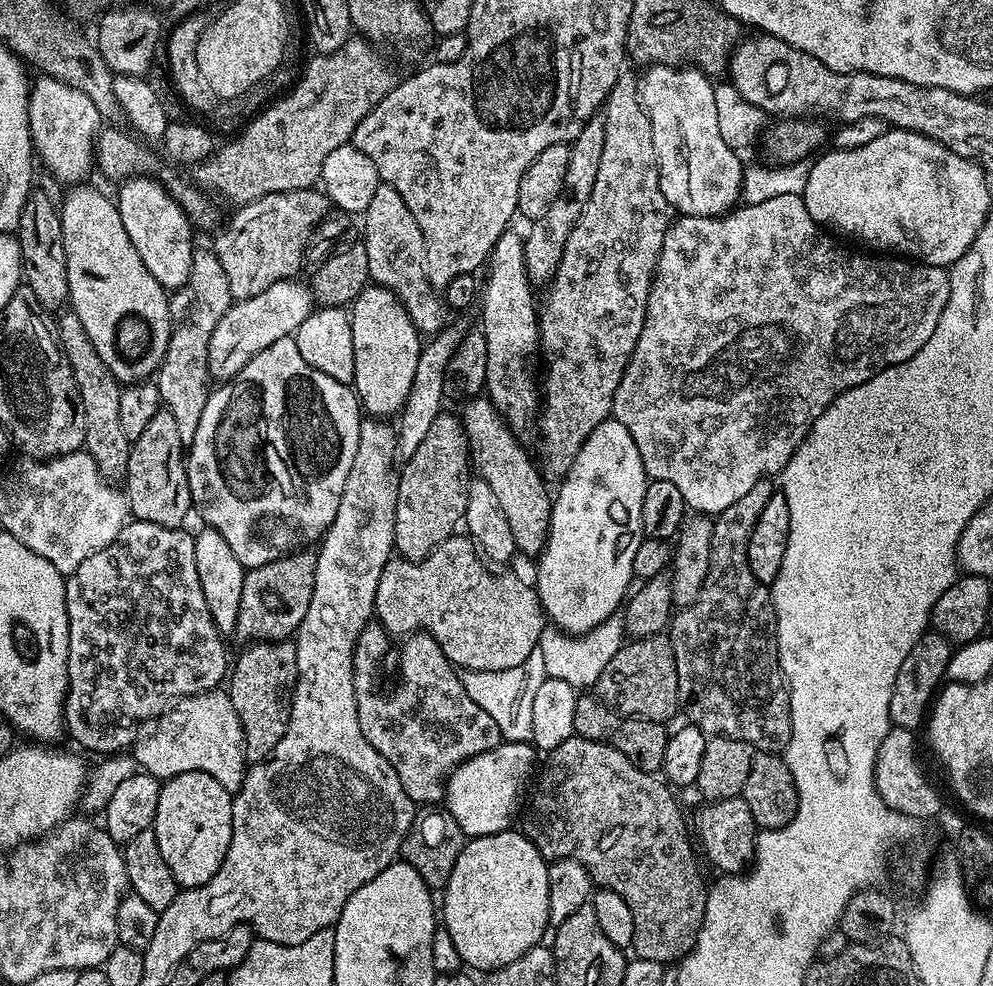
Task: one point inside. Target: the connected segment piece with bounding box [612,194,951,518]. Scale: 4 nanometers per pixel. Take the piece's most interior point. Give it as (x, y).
(756, 320)

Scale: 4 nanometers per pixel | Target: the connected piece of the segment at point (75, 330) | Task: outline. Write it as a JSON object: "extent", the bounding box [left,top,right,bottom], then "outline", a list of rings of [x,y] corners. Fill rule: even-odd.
{"extent":[54,310,130,478],"outline":[[[64,310],[59,313],[59,316],[60,325],[57,323],[54,331],[64,349],[64,356],[68,359],[70,370],[76,373],[78,395],[86,422],[83,451],[91,454],[105,478],[127,477],[130,441],[126,438],[126,433],[122,431],[118,407],[122,385],[119,380],[114,380],[105,374],[108,371],[106,362],[102,362],[98,350],[94,350],[94,342],[90,342],[90,334],[86,334],[86,326],[82,326],[78,314],[71,310]]]}

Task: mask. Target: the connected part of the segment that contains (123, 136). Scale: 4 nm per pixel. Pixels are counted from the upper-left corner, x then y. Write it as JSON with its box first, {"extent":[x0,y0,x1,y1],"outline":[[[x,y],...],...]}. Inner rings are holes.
{"extent":[94,126,218,229],"outline":[[[108,126],[97,135],[94,145],[94,164],[98,172],[101,172],[104,176],[109,176],[112,180],[116,180],[115,182],[123,182],[130,176],[158,176],[160,183],[179,202],[184,212],[187,213],[197,227],[213,227],[212,229],[215,229],[217,227],[218,210],[210,201],[213,199],[189,179],[186,181],[168,167],[162,167],[161,160],[146,145],[139,144],[139,142],[144,142],[141,142],[135,135],[129,134],[127,131],[124,133],[124,130],[120,126]]]}

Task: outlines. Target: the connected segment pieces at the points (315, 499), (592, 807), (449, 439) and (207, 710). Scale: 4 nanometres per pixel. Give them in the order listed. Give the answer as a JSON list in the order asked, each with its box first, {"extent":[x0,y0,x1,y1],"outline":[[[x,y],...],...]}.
[{"extent":[186,336,362,569],"outline":[[[292,336],[278,338],[266,350],[262,350],[230,381],[221,383],[217,390],[209,391],[208,401],[202,410],[202,419],[198,421],[198,431],[194,434],[192,443],[186,452],[186,467],[188,470],[188,485],[192,495],[195,511],[204,512],[203,523],[207,527],[218,530],[222,538],[238,554],[238,562],[242,562],[245,569],[257,568],[266,562],[274,562],[291,552],[312,546],[321,539],[322,534],[334,522],[334,514],[338,514],[338,502],[342,502],[342,490],[346,486],[346,477],[350,475],[350,465],[354,463],[354,454],[358,451],[358,434],[362,409],[360,398],[349,385],[330,378],[330,374],[322,374],[322,370],[314,370],[306,358],[302,358],[295,339]]]},{"extent":[522,734,708,966],"outline":[[[575,734],[570,738],[566,738],[566,742],[562,742],[562,746],[558,746],[554,751],[547,753],[543,757],[531,792],[532,801],[529,804],[527,801],[522,812],[522,820],[524,816],[522,831],[531,840],[532,845],[544,855],[545,860],[551,862],[573,856],[578,862],[582,862],[582,866],[586,866],[593,885],[609,888],[614,890],[614,894],[622,894],[626,898],[631,912],[634,913],[634,942],[631,951],[639,959],[653,960],[665,966],[671,965],[671,960],[673,962],[683,960],[688,955],[688,951],[696,944],[700,927],[704,921],[708,893],[706,891],[706,880],[704,884],[704,876],[700,873],[700,864],[696,861],[696,852],[692,849],[692,840],[688,837],[688,828],[690,832],[689,821],[688,824],[684,821],[684,816],[680,813],[680,804],[676,801],[675,794],[677,795],[677,793],[663,779],[657,778],[653,773],[644,772],[638,766],[634,766],[634,762],[630,762],[630,758],[626,758],[626,754],[622,754],[622,750],[614,750],[614,746],[590,738],[582,738]]]},{"extent":[394,410,470,561],"outline":[[[448,410],[441,411],[438,418],[426,433],[426,438],[418,445],[418,450],[409,460],[403,461],[398,472],[396,485],[398,498],[396,499],[396,513],[394,514],[394,534],[396,535],[395,551],[403,559],[422,561],[432,555],[435,548],[453,539],[456,527],[461,527],[466,514],[467,490],[470,481],[470,457],[468,455],[468,439],[464,433],[464,425],[459,415],[451,416]]]},{"extent":[142,690,246,793],"outline":[[[213,690],[200,692],[197,696],[185,696],[176,714],[178,744],[154,744],[162,740],[151,740],[146,736],[146,748],[142,752],[143,771],[163,782],[172,776],[198,770],[210,774],[210,778],[218,778],[218,782],[222,782],[222,786],[226,786],[228,792],[236,793],[244,781],[246,771],[244,731],[242,722],[234,710],[234,702],[230,702],[227,691]]]}]

